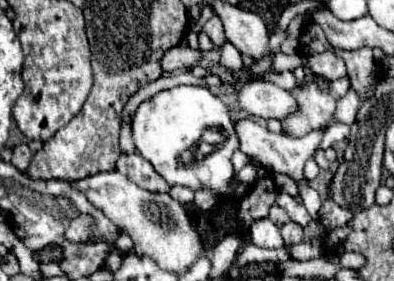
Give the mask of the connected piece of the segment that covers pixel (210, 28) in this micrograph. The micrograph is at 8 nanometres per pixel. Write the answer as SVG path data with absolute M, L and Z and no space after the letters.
M213 16L211 20L205 22L203 26L203 32L211 38L211 42L221 48L225 44L225 32L223 32L223 24L221 24L221 18L219 16Z

